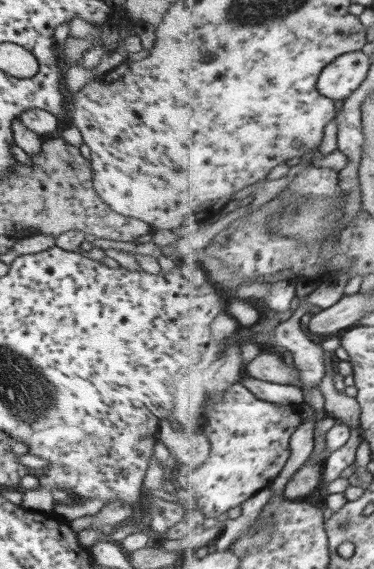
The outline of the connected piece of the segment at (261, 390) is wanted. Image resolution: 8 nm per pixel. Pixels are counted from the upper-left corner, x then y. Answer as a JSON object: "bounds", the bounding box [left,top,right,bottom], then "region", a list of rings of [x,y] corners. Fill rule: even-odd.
{"bounds":[242,373,306,405],"region":[[[248,373],[243,376],[242,382],[252,393],[255,393],[264,401],[271,401],[282,405],[302,405],[306,401],[301,386],[272,383],[250,376]]]}

